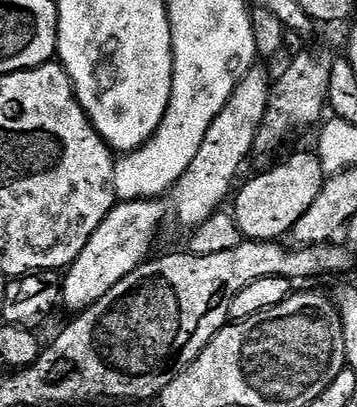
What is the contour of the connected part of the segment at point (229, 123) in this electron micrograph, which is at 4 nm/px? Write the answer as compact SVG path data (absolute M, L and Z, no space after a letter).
M260 66L250 68L246 76L241 77L227 106L223 106L215 122L211 122L203 138L203 146L199 146L199 154L195 154L191 166L173 188L173 201L170 204L165 198L127 200L114 204L107 218L103 218L99 230L95 230L87 246L83 246L79 258L75 258L75 262L64 273L61 299L64 307L70 308L70 313L84 312L92 304L99 302L99 298L103 298L103 294L107 294L107 290L111 290L115 282L127 278L127 274L145 263L150 255L149 247L152 246L161 223L169 216L169 208L186 230L192 230L207 222L207 218L215 215L224 205L221 203L230 199L245 159L253 156L253 143L259 134L263 114L267 114L270 87L271 76L269 80L268 74Z

